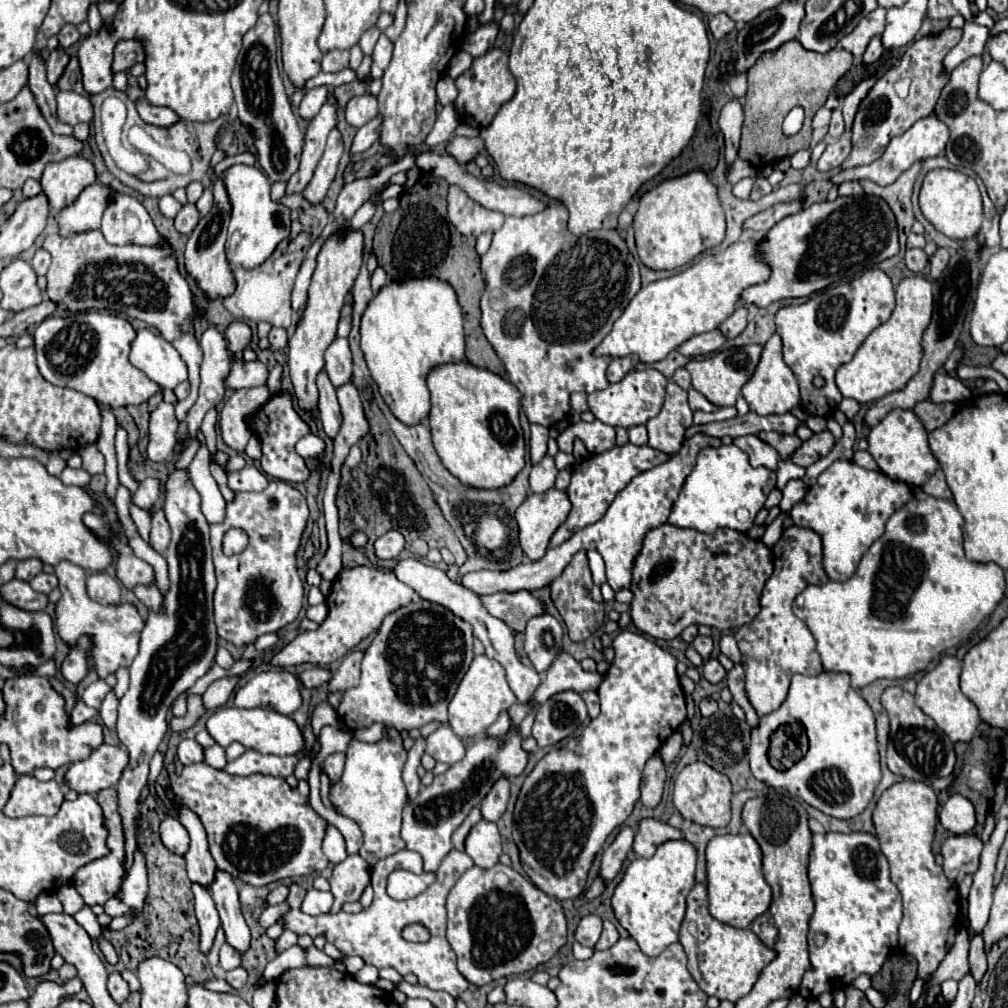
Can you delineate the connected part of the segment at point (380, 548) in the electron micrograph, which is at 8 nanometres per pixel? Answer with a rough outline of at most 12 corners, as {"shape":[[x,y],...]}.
{"shape":[[387,531],[375,541],[379,559],[395,559],[405,547],[399,531]]}

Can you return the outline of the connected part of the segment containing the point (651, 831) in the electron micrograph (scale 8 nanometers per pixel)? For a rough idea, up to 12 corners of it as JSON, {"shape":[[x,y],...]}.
{"shape":[[643,819],[633,851],[651,857],[659,845],[683,839],[681,831],[657,819]]}

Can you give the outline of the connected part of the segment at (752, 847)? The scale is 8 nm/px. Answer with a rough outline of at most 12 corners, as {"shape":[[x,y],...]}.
{"shape":[[745,835],[707,845],[709,911],[749,927],[771,905],[762,852]]}

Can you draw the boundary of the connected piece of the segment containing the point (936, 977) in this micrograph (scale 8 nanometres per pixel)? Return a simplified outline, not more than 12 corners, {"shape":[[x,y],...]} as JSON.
{"shape":[[957,931],[955,945],[929,975],[937,985],[945,979],[959,981],[969,973],[969,937]]}

